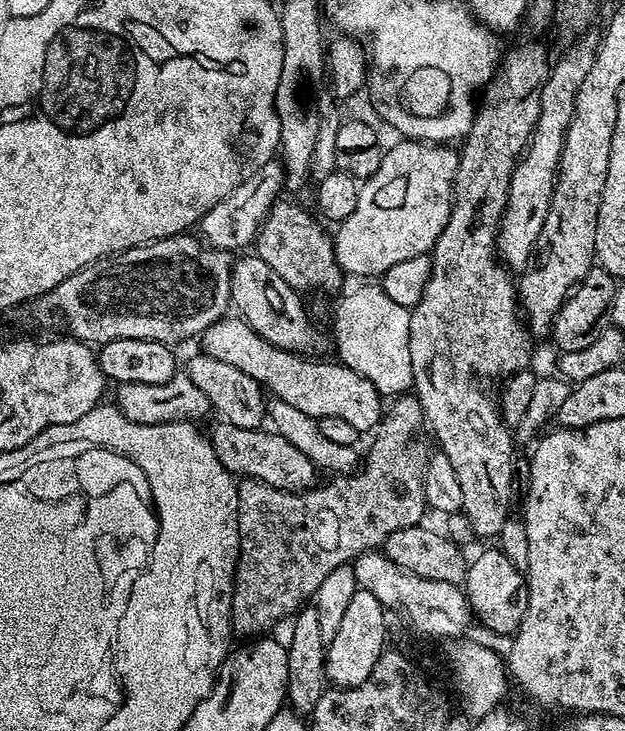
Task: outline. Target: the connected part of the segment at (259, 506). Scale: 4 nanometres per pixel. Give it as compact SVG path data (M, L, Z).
M403 394L397 395L391 401L392 404L387 405L386 411L383 413L382 419L375 429L374 437L376 441L372 444L372 449L362 460L362 467L353 472L351 475L333 475L329 484L321 483L319 486L309 488L306 492L283 492L269 484L261 484L258 480L241 479L238 484L238 534L240 535L240 553L236 559L236 577L232 579L232 631L240 638L256 638L261 634L267 633L279 620L287 620L296 615L301 607L307 605L309 601L315 597L318 586L326 578L326 574L330 574L330 570L345 567L356 557L364 552L370 552L379 549L390 534L394 534L394 530L406 530L410 526L420 524L423 521L424 512L426 513L426 505L424 502L424 472L428 468L428 458L430 449L423 444L422 441L416 440L416 435L420 431L425 431L426 421L424 411L419 402L416 401L415 395Z

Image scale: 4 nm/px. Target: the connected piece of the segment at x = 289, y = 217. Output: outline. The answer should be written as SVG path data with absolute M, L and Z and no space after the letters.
M280 198L270 209L254 241L255 255L260 256L262 262L266 262L266 266L270 266L278 278L282 278L282 282L301 294L332 292L342 279L333 237L323 228L325 225L313 216L286 198Z

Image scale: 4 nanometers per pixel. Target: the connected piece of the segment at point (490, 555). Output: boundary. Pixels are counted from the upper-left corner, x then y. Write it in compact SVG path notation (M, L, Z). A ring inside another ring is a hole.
M499 547L486 549L477 560L473 559L469 563L462 589L468 597L475 619L481 625L496 630L499 635L515 633L520 620L526 614L528 586L525 573L516 568L514 562L510 562L510 558L506 558L506 554Z

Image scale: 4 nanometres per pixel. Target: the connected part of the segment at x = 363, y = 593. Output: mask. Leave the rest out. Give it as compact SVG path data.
M357 587L354 598L350 598L350 607L344 611L342 622L338 626L338 634L327 641L326 662L324 669L328 675L329 685L337 688L353 688L370 678L370 670L374 670L374 662L386 650L384 644L384 615L386 609L382 602L370 591Z

